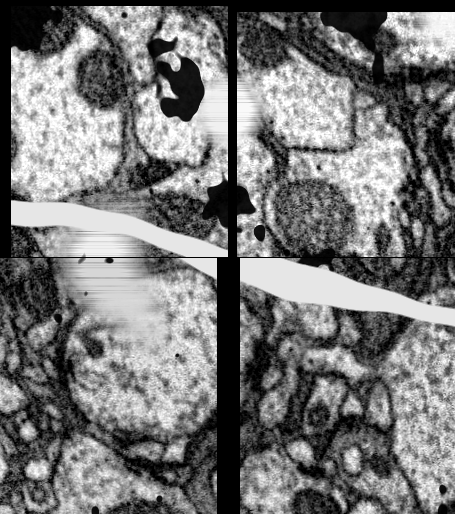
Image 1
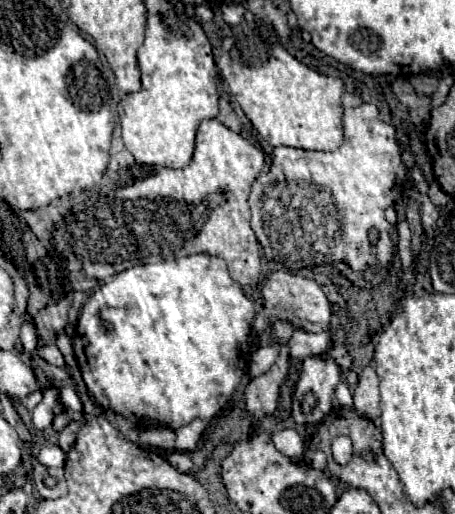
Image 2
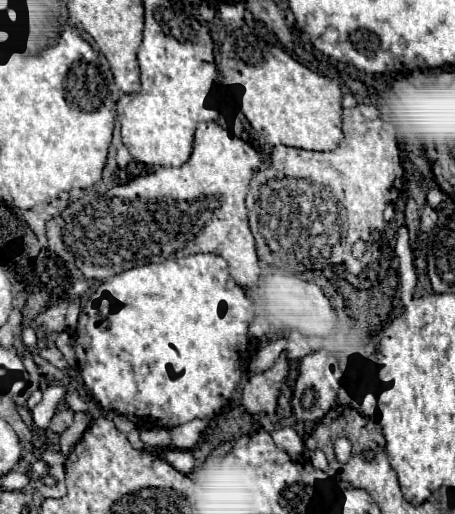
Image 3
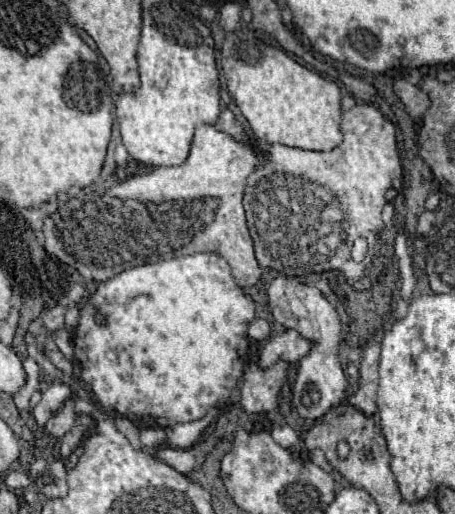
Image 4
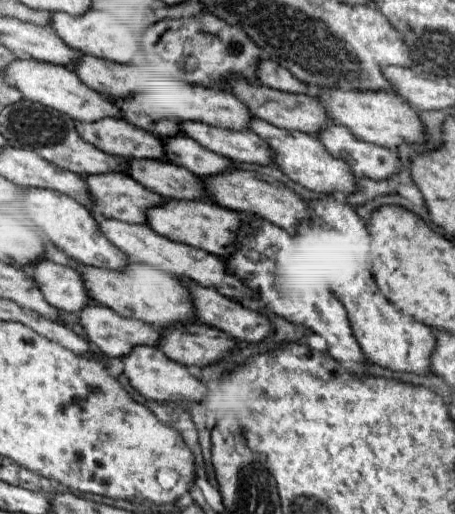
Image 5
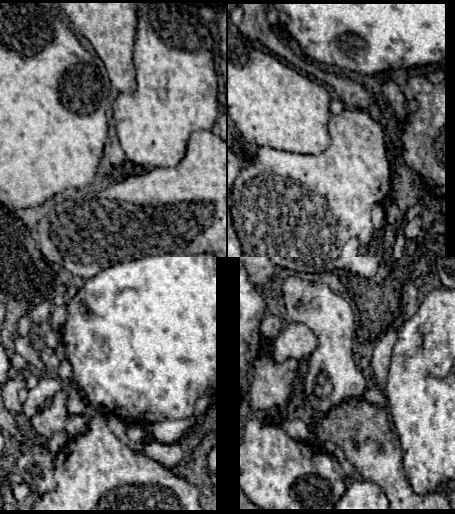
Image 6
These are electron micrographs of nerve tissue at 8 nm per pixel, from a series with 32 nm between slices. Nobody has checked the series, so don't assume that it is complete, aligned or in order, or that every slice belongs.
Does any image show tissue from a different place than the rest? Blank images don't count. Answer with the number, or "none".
5

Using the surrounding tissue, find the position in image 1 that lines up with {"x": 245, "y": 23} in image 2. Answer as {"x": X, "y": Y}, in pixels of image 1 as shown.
{"x": 257, "y": 20}

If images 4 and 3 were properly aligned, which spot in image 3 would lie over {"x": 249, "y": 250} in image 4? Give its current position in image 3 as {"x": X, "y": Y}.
{"x": 249, "y": 250}

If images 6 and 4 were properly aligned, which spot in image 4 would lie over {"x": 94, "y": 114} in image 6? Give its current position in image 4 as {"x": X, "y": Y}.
{"x": 96, "y": 112}

